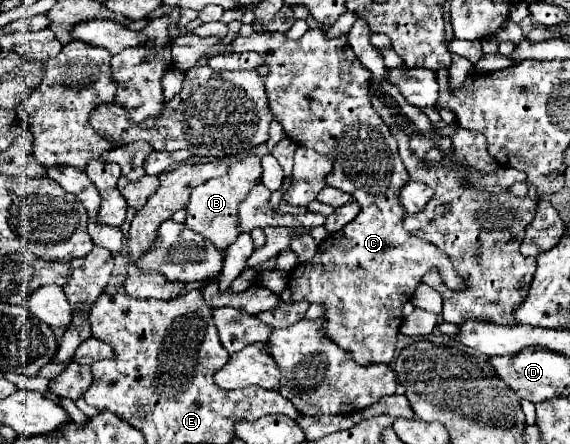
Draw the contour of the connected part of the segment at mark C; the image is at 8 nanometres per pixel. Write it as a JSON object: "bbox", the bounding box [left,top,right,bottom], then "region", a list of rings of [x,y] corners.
{"bbox":[234,30,466,364],"region":[[[308,30],[300,40],[288,40],[284,34],[252,34],[248,38],[234,38],[234,50],[252,50],[260,54],[268,66],[258,68],[260,76],[266,82],[266,92],[270,100],[270,110],[274,120],[282,124],[284,132],[298,144],[316,150],[318,154],[326,154],[334,170],[328,178],[328,186],[346,190],[354,196],[354,200],[362,206],[358,218],[350,222],[346,228],[330,234],[324,242],[320,242],[316,256],[310,262],[302,262],[288,274],[288,286],[292,300],[308,300],[310,304],[322,304],[328,308],[326,324],[330,324],[328,338],[334,338],[338,346],[348,348],[352,358],[358,364],[390,364],[396,350],[396,336],[402,324],[402,308],[412,298],[416,286],[422,282],[422,276],[428,270],[438,270],[442,282],[450,290],[466,290],[466,280],[460,278],[446,256],[432,242],[420,240],[404,230],[402,220],[406,210],[402,208],[398,194],[402,186],[410,180],[406,166],[398,156],[396,138],[390,134],[384,120],[370,106],[370,72],[366,72],[356,54],[352,52],[348,38],[340,36],[328,40],[324,30]]]}

